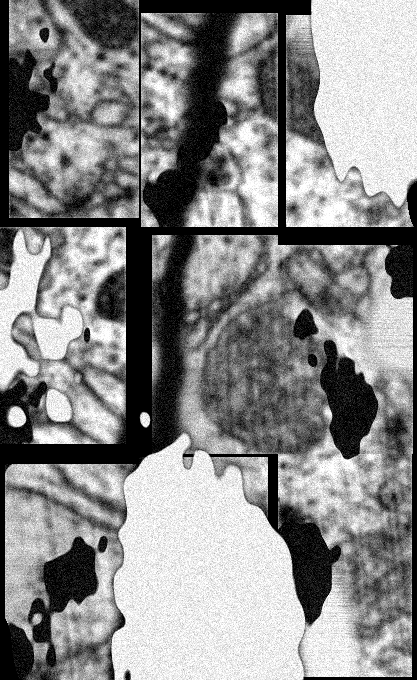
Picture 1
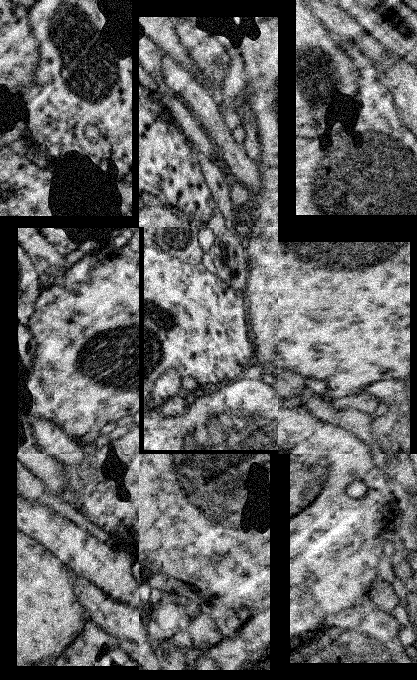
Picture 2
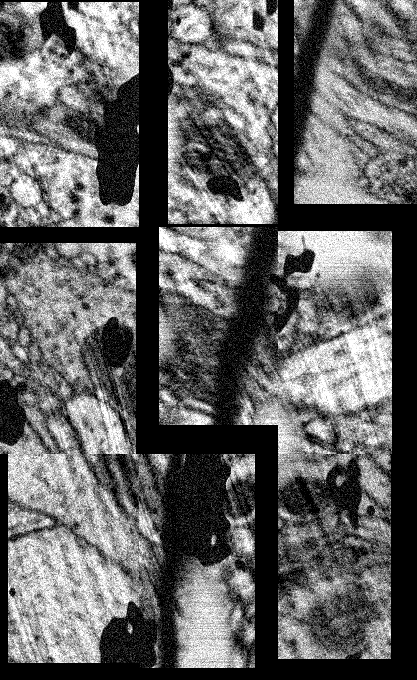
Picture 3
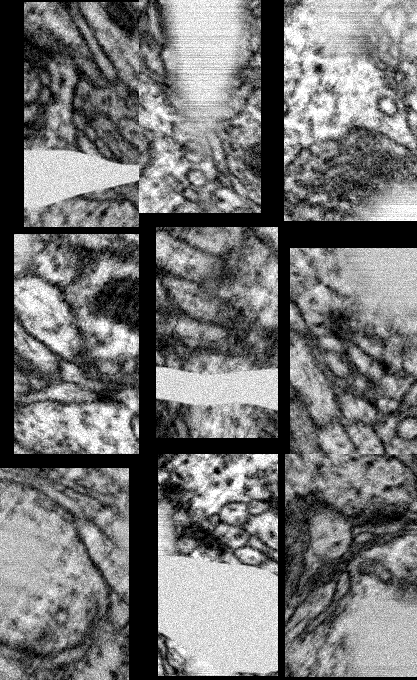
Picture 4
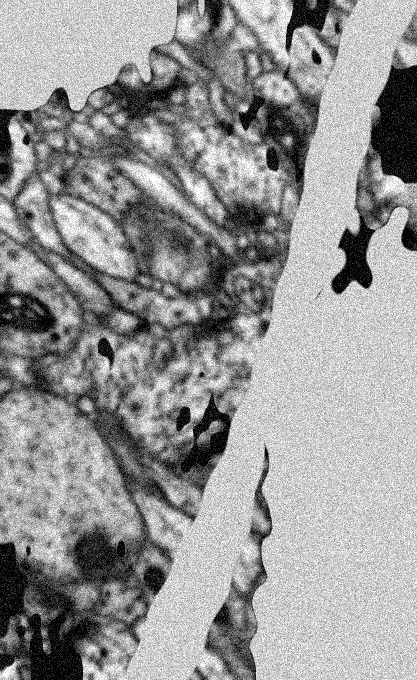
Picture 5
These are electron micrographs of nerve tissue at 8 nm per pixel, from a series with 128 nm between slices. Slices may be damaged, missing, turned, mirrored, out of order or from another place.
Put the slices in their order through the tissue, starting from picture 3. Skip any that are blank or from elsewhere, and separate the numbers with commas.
3, 5, 4, 2, 1

